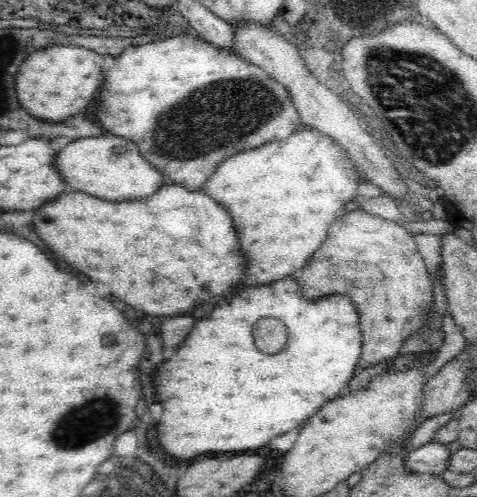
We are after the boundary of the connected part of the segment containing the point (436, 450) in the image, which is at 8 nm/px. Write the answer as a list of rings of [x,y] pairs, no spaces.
[[[428,442],[412,449],[405,458],[405,468],[414,474],[434,474],[447,469],[451,454],[446,444]]]

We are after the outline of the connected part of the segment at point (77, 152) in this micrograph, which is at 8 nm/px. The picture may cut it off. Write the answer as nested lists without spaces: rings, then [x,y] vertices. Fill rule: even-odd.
[[[116,135],[74,140],[58,152],[56,168],[74,192],[86,192],[114,202],[142,200],[167,183],[165,176],[142,157],[134,141]]]

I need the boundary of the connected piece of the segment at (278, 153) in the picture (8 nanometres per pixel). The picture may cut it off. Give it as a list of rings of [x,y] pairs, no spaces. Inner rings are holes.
[[[310,127],[296,131],[282,140],[264,144],[262,148],[254,148],[248,152],[240,152],[236,156],[226,158],[204,182],[202,191],[210,198],[224,204],[224,208],[230,212],[234,226],[238,228],[238,236],[242,240],[242,250],[248,258],[246,278],[242,286],[258,286],[258,284],[270,284],[274,280],[280,280],[284,276],[294,274],[298,268],[306,266],[312,252],[316,252],[326,234],[330,224],[336,220],[338,212],[343,210],[347,202],[357,197],[359,186],[358,173],[350,167],[350,159],[346,157],[346,151],[333,138],[323,135]],[[262,234],[272,236],[270,250],[262,250]]]

